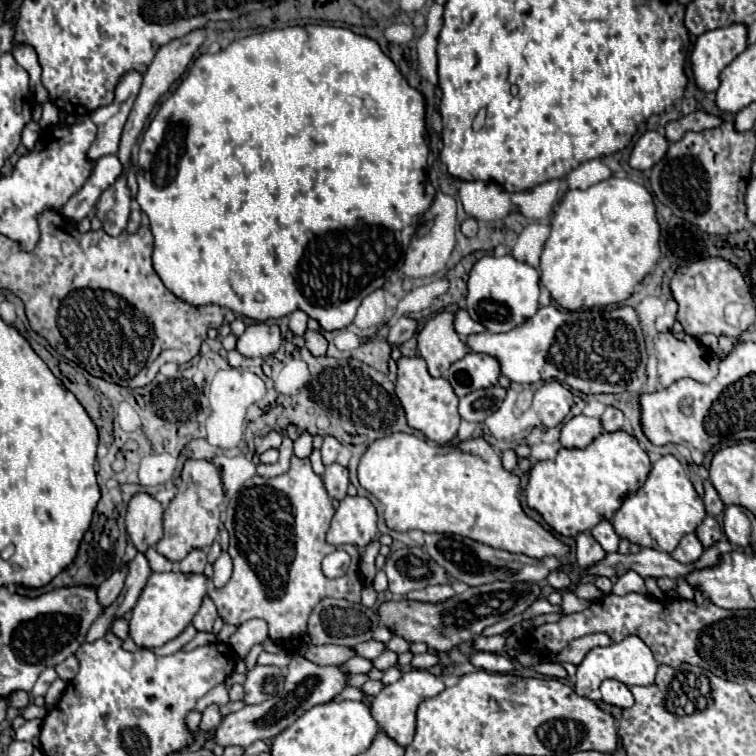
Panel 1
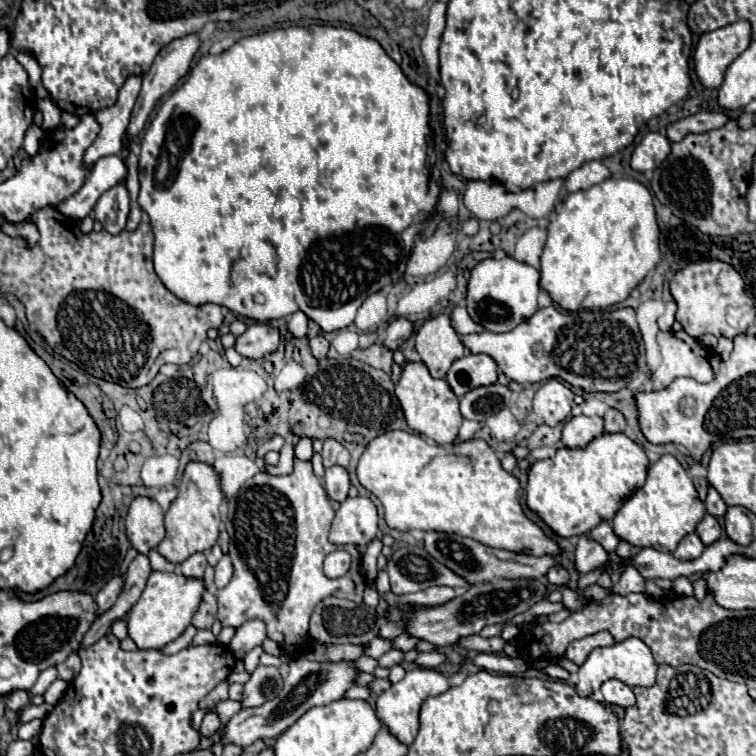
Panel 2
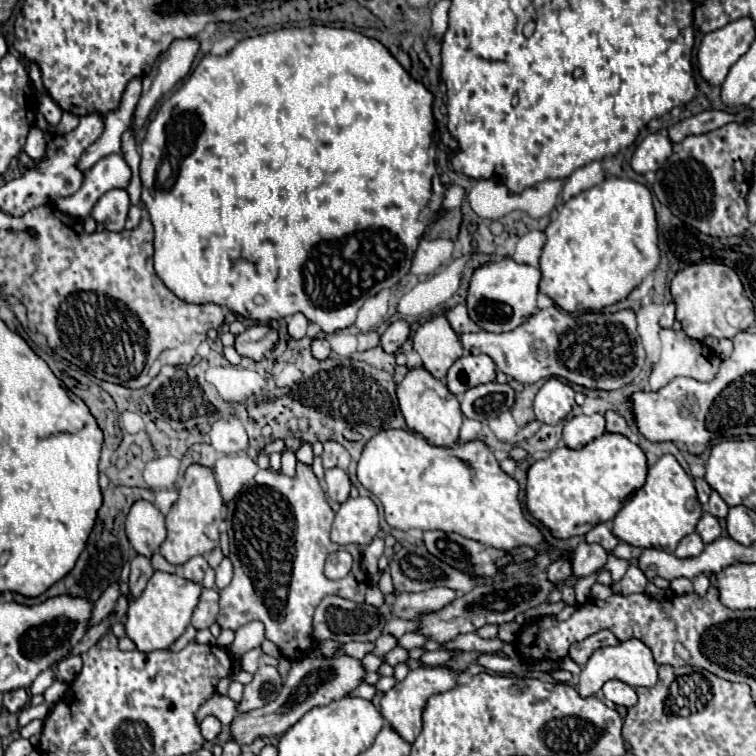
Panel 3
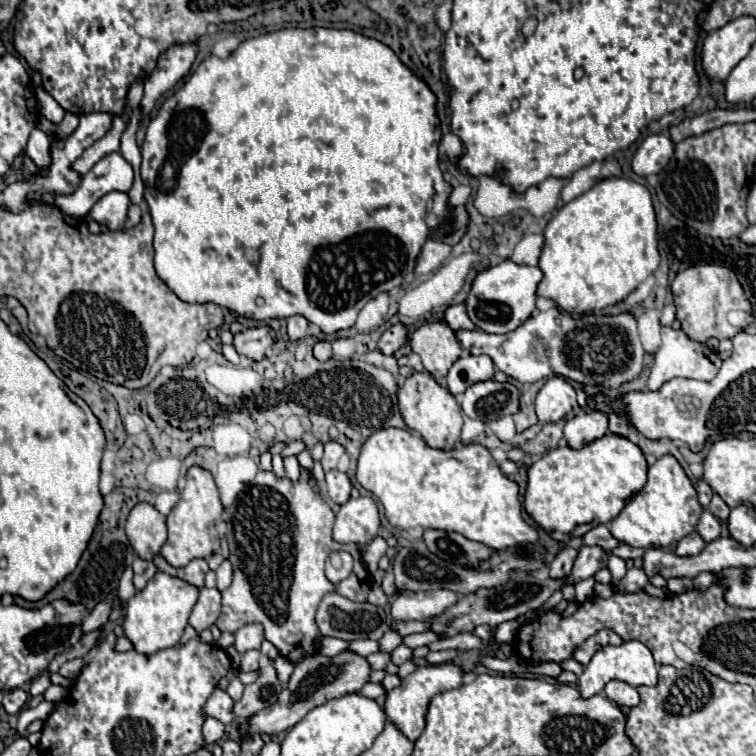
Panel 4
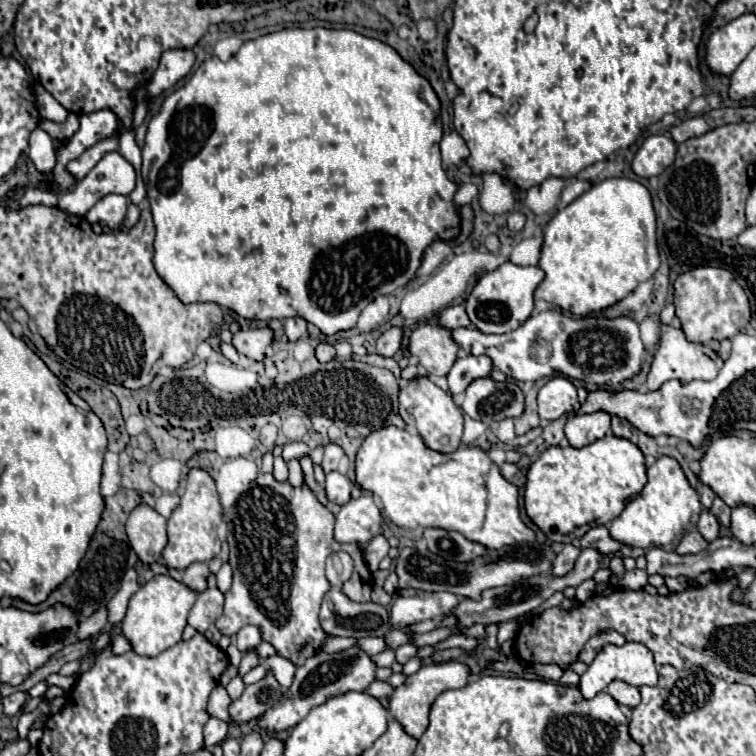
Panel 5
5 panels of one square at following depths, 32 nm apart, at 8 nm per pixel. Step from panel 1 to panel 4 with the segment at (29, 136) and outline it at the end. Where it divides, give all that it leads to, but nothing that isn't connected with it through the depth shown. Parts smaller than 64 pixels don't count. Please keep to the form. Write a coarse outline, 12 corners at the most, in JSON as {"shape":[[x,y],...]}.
{"shape":[[32,130],[26,154],[40,168],[50,164],[50,140]]}

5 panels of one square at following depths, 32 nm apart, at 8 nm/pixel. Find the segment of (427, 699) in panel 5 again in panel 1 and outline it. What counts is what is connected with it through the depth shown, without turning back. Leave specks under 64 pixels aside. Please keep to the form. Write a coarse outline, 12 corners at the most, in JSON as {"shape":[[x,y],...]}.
{"shape":[[410,670],[372,698],[372,718],[408,746],[416,708],[444,690],[440,676]]}

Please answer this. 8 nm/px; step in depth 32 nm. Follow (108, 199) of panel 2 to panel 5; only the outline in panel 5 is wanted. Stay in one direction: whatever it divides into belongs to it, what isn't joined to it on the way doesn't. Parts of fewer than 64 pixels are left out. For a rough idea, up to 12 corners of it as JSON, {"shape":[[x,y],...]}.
{"shape":[[108,194],[88,210],[92,224],[122,228],[126,196]]}

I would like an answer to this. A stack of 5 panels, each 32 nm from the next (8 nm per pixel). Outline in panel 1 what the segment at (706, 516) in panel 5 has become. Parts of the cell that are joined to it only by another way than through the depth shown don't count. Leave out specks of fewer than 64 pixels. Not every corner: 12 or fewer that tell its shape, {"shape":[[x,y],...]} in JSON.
{"shape":[[712,516],[696,528],[704,548],[722,538],[722,528]]}

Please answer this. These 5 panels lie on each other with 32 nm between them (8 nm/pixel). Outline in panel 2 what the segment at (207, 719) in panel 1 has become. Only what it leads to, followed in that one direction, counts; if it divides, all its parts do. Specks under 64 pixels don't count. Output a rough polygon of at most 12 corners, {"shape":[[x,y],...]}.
{"shape":[[208,710],[200,732],[212,736],[222,726],[218,714]]}

